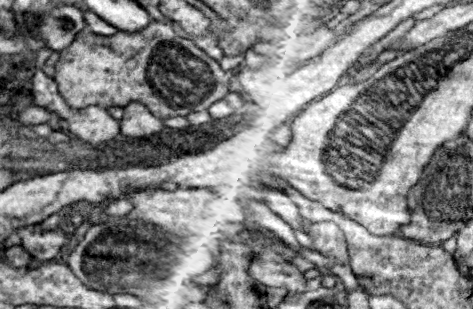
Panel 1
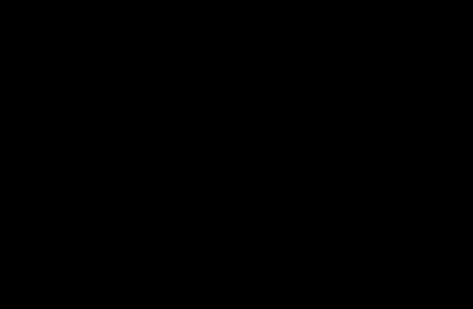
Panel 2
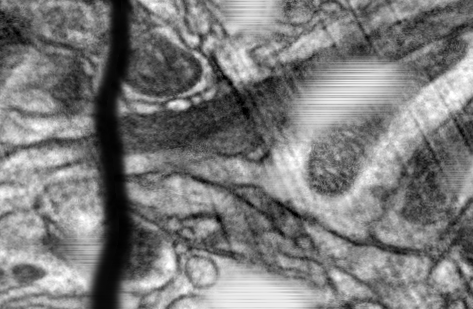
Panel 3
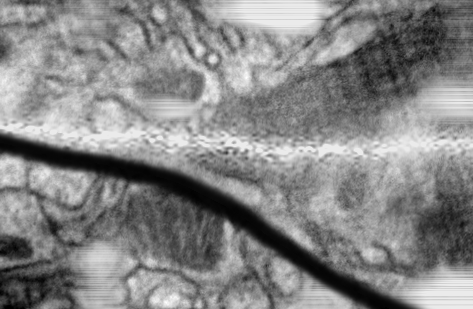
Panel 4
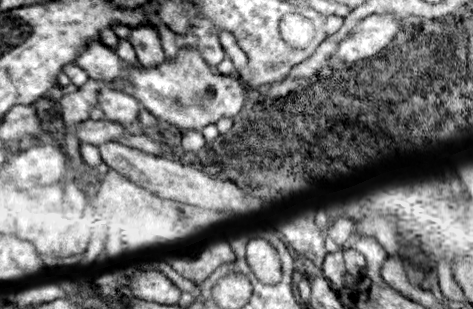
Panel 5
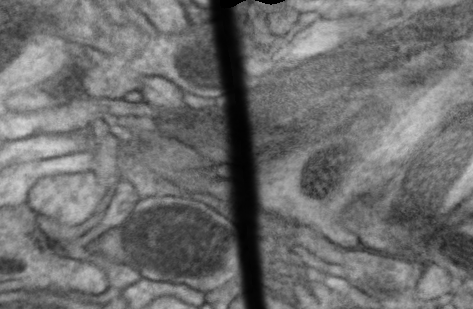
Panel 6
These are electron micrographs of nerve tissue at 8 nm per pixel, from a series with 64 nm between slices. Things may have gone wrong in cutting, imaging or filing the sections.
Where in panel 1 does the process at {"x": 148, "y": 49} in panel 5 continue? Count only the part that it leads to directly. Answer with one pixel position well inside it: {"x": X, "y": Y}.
{"x": 124, "y": 14}

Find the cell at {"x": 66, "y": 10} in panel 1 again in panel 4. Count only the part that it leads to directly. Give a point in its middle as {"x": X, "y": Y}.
{"x": 86, "y": 44}

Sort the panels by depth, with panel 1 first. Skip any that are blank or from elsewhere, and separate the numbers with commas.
1, 3, 6, 4, 5

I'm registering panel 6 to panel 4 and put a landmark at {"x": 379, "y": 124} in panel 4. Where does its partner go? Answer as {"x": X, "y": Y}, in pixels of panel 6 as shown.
{"x": 389, "y": 109}

